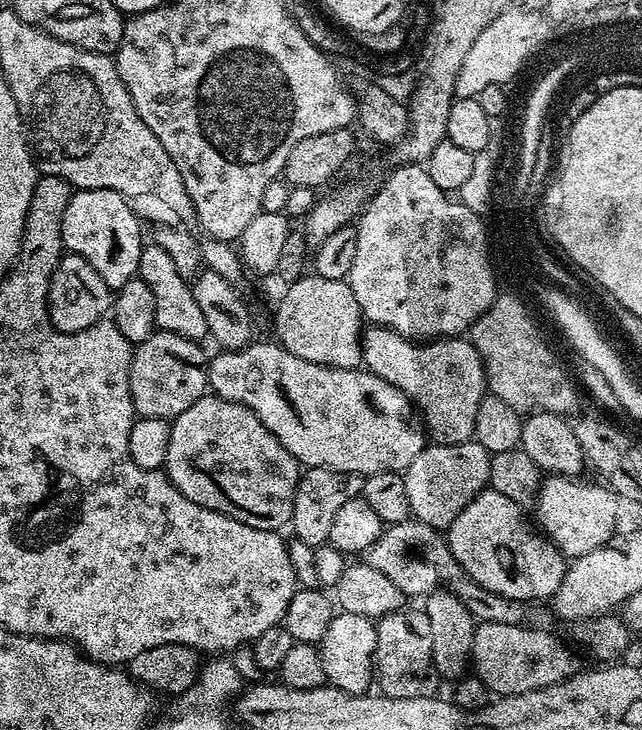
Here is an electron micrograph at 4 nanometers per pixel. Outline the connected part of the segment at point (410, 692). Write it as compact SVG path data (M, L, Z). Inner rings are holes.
M405 606L398 609L396 612L391 612L385 616L380 617L379 620L375 621L376 626L376 654L374 657L374 680L378 685L380 683L379 691L385 696L390 698L422 698L423 696L435 696L437 695L438 689L436 687L442 684L442 677L436 673L436 667L432 661L432 651L430 650L430 618L426 618L423 607L416 606Z

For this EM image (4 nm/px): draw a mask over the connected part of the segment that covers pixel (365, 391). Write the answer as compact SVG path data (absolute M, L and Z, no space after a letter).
M253 342L233 352L217 351L215 353L217 356L213 355L208 361L208 387L215 395L221 396L223 400L238 402L242 406L254 410L254 414L258 414L262 426L266 426L266 430L270 430L270 434L274 434L274 438L278 438L278 442L282 442L282 446L286 446L286 450L290 450L290 454L296 459L297 464L304 468L329 468L335 472L349 472L355 476L365 477L370 474L382 474L383 472L398 472L402 474L408 469L410 462L414 462L414 458L418 454L422 454L422 450L426 447L426 436L419 427L416 429L412 425L414 405L408 396L402 394L393 384L378 378L374 373L365 370L363 367L327 368L321 364L306 362L306 358L298 358L294 354L290 354L280 343L271 343L259 344L259 342Z

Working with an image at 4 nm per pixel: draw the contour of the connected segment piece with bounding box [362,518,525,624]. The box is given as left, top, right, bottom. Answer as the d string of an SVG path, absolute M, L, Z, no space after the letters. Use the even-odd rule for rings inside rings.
M409 518L401 524L390 524L380 533L374 546L367 548L362 553L363 563L369 564L381 574L386 574L398 590L404 592L405 597L423 598L437 590L453 592L470 610L470 614L477 622L506 622L507 624L519 624L525 618L521 601L511 600L502 594L494 594L494 590L486 590L474 578L470 578L464 572L464 567L454 558L454 554L448 549L447 539L437 529L426 526L415 518Z

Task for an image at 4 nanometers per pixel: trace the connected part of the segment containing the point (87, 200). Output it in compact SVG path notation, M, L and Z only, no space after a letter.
M82 188L73 191L70 202L66 206L66 214L62 214L62 238L65 249L71 255L86 258L98 274L108 284L108 287L115 290L126 286L140 271L140 252L144 249L145 241L140 240L140 227L142 221L136 211L128 205L128 199L109 188Z

